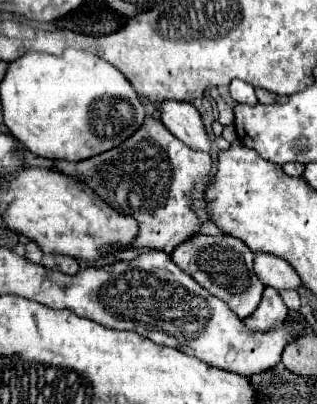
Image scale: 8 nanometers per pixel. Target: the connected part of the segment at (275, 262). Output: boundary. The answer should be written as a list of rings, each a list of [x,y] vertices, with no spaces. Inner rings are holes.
[[[257,253],[255,255],[255,273],[263,285],[273,287],[277,291],[283,291],[283,289],[295,291],[301,287],[301,279],[299,279],[297,271],[285,259],[279,259],[275,255]]]

